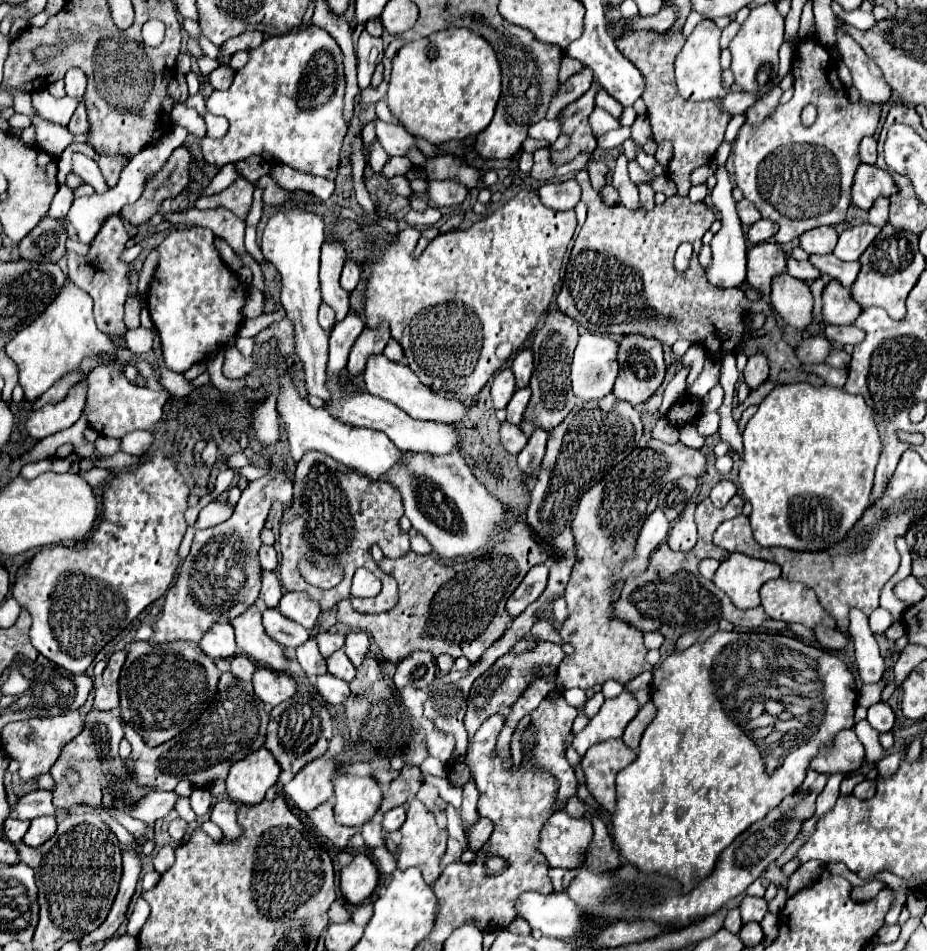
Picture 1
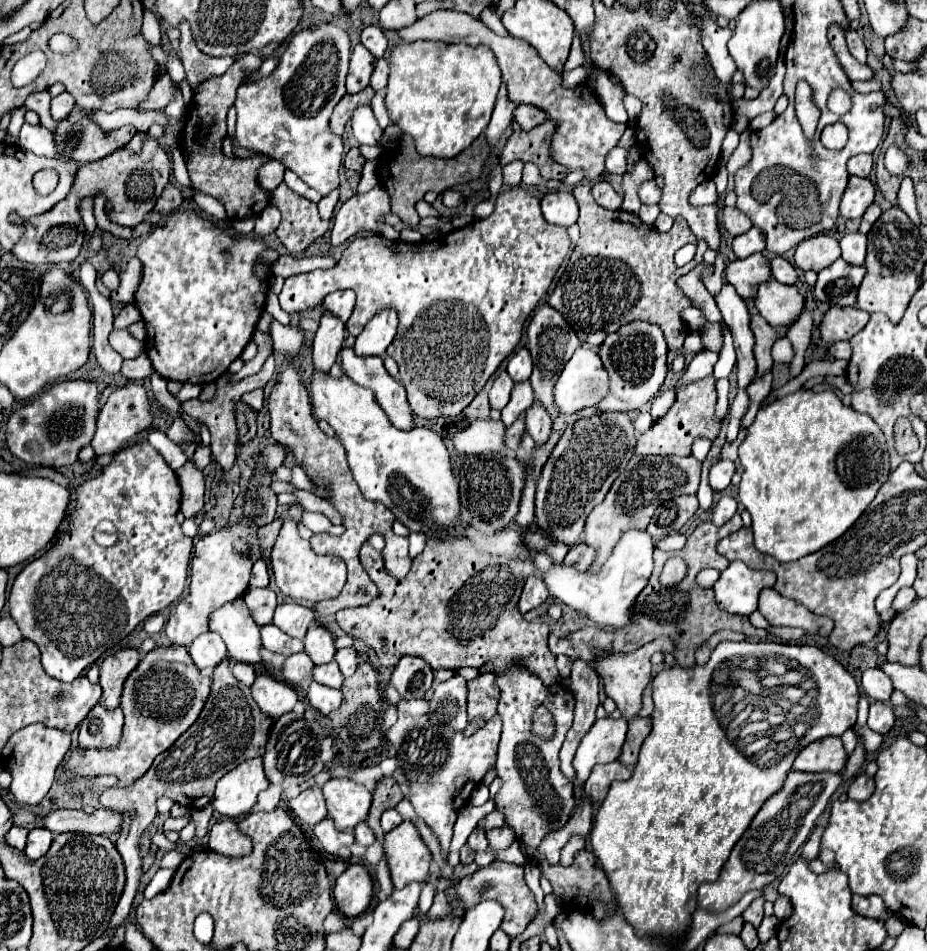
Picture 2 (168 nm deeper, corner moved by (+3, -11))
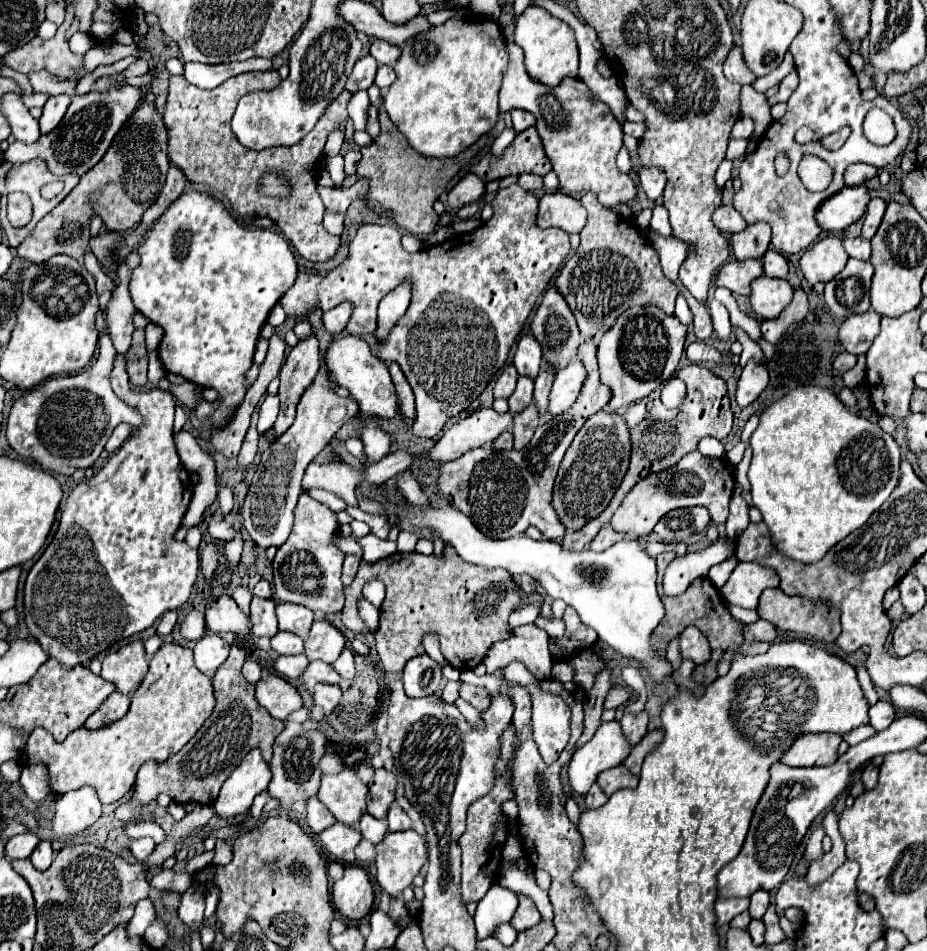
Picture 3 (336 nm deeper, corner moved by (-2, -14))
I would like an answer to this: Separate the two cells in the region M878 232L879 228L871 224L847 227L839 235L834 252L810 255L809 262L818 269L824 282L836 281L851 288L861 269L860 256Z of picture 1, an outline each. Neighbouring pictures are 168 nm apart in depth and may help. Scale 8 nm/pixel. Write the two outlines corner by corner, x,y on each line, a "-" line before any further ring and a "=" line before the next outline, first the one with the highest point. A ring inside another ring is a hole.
871,224
847,227
839,235
834,255
846,262
860,260
868,245
878,236
879,228
=
834,253
810,255
810,264
820,272
820,279
824,282
836,281
843,287
851,288
861,269
859,261
846,262
838,259

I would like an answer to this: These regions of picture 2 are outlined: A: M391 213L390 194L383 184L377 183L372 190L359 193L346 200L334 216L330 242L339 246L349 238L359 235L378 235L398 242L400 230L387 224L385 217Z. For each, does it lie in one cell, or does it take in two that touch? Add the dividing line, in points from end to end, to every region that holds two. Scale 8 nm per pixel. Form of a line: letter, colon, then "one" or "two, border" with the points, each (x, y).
A: one

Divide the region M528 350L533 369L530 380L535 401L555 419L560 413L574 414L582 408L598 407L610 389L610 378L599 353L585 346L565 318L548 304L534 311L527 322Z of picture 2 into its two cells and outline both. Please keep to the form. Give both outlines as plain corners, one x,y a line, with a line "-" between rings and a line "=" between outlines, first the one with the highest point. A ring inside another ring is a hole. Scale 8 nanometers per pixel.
548,304
542,305
534,311
527,322
527,338
528,350
532,356
533,369
530,380
528,380
533,389
535,401
539,405
546,408
546,412
550,413
550,417
555,419
559,414
554,398
555,383
559,378
559,373
562,372
564,365
573,357
573,353
577,348
580,348
582,341
577,337
570,326
565,321
565,318
=
585,344
580,345
573,353
573,357
564,365
559,378
555,383
554,398
555,404
560,413
567,415
574,414
582,408
598,407
599,401
610,389
610,378
607,370
603,367
603,361
600,360
599,353

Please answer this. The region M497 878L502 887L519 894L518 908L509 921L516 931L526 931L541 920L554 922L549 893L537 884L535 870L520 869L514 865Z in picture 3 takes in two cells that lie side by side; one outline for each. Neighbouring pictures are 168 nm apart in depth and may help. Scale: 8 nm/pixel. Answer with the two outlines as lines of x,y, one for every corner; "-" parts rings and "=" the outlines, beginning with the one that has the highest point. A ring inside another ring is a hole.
510,867
506,869
498,878
498,883
505,889
516,894
529,897
534,902
536,909
543,917
544,921
553,923
554,914
549,893
544,891
536,882
535,870
520,869
520,867
=
519,895
518,908
516,908
516,912
509,921
512,927
514,927
516,931
522,932
536,926
541,920
543,920
543,917
540,916
532,899
524,895

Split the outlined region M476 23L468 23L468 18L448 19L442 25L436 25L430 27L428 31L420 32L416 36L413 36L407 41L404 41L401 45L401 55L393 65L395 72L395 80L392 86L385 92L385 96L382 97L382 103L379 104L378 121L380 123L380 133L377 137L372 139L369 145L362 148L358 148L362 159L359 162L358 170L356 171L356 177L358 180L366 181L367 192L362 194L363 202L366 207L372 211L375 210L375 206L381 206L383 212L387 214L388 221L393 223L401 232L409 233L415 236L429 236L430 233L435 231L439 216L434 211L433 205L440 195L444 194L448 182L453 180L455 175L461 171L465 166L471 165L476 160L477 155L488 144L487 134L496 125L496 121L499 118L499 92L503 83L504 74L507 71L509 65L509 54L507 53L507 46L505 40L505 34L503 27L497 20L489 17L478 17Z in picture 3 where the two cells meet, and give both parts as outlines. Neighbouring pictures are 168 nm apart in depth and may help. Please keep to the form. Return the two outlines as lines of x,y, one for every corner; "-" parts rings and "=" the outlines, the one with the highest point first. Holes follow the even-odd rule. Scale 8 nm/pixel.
485,16
476,19
480,21
468,23
468,18
458,19
458,17
454,17
453,19
448,19
442,25
430,27
428,31
420,32
416,36
407,39
407,41
402,43
401,55
398,61
396,61
396,64
393,65
395,80
392,86
386,90
385,96
382,97
382,104
384,104
392,123
406,137
407,143
415,148
415,151
426,157
444,159
459,155
460,152
464,152
470,145
478,141
480,137
487,136
499,118
499,92
503,83
504,74
509,65
505,34
503,27
497,20
=
379,104
378,121
380,133
372,139
369,145
358,148
362,159
359,162
356,177
366,181
367,192
362,194
363,202
372,211
375,206
381,206
387,214
388,221
401,232
415,236
429,236
435,231
439,216
433,205
440,195
444,194
448,182
465,166
471,165
477,155
488,144
488,136
482,136
464,152
454,157
435,159
426,157
415,151
407,143
406,137
392,123
384,104

